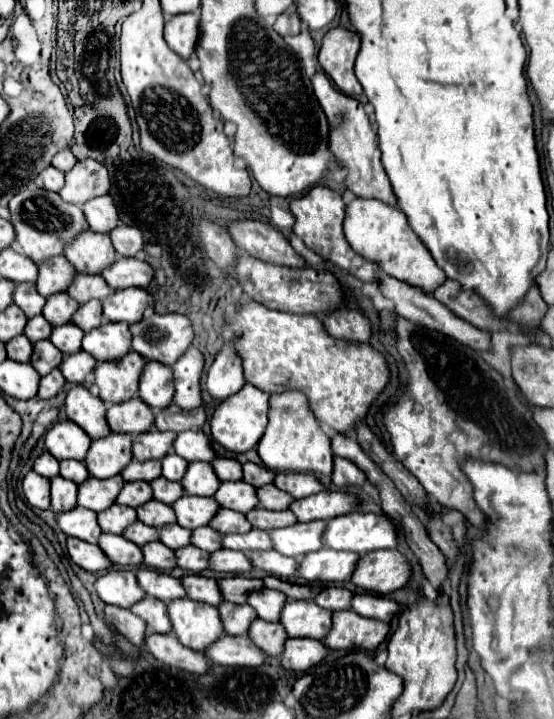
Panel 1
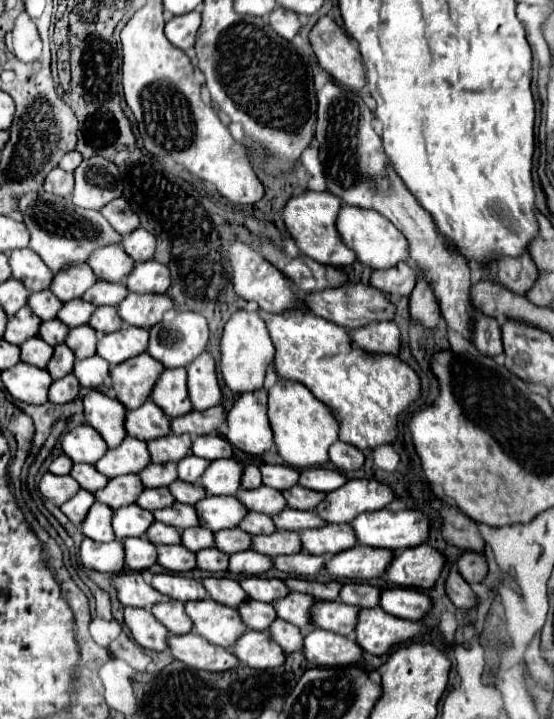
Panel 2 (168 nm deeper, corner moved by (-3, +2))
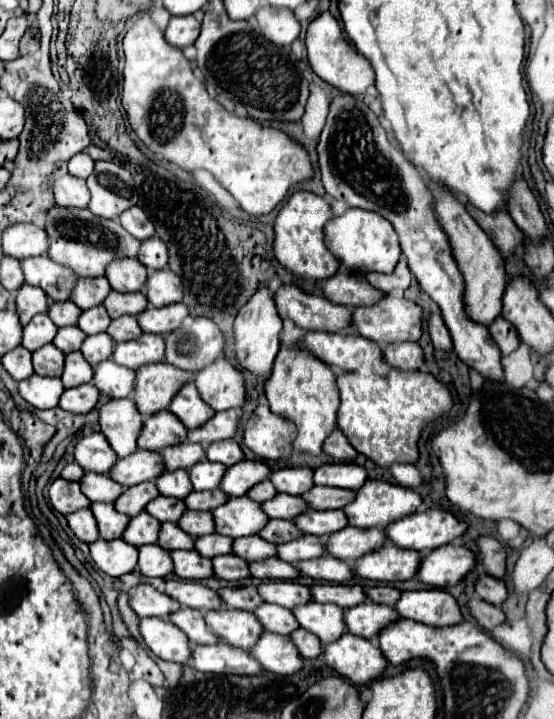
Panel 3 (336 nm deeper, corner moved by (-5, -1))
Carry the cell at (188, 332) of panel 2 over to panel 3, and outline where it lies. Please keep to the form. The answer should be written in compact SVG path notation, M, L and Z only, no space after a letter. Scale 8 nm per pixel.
M189 318L167 336L165 360L181 370L197 372L213 364L225 348L225 336L209 318Z

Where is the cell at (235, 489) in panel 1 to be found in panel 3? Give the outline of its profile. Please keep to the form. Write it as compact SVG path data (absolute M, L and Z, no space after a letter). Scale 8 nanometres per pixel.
M277 494L275 498L263 502L261 506L269 518L283 518L283 520L293 520L295 514L301 514L309 508L301 496L291 494Z

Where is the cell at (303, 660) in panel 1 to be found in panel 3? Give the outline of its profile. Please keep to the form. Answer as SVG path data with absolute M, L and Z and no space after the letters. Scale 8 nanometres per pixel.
M343 634L337 642L325 646L323 656L335 672L349 678L353 684L367 684L379 678L389 666L387 658L377 650L377 644L355 634Z

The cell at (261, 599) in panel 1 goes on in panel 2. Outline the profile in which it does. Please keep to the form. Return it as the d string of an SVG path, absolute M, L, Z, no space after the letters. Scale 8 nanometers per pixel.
M289 593L283 599L275 599L273 607L277 611L279 619L285 619L299 629L309 627L309 607L313 605L313 597L305 593Z

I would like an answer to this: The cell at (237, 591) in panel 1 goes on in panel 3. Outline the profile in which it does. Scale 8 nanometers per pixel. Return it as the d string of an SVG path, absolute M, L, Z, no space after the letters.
M263 582L257 586L257 590L265 602L271 602L289 610L313 600L309 596L309 586L303 586L297 582Z

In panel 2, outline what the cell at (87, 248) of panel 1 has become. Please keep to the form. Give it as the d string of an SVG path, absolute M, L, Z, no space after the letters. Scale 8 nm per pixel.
M107 245L107 247L99 247L95 249L89 259L87 265L93 269L97 279L103 281L125 281L125 277L131 273L133 269L133 259L123 251L121 245Z

